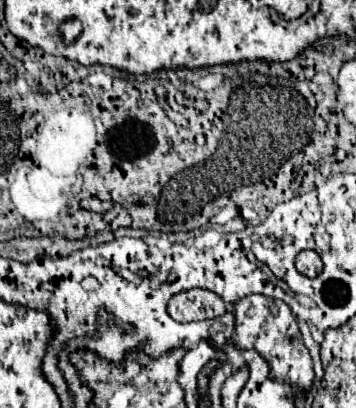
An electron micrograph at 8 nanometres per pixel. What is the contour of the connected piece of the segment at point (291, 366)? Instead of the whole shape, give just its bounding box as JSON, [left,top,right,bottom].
[232,294,314,388]

